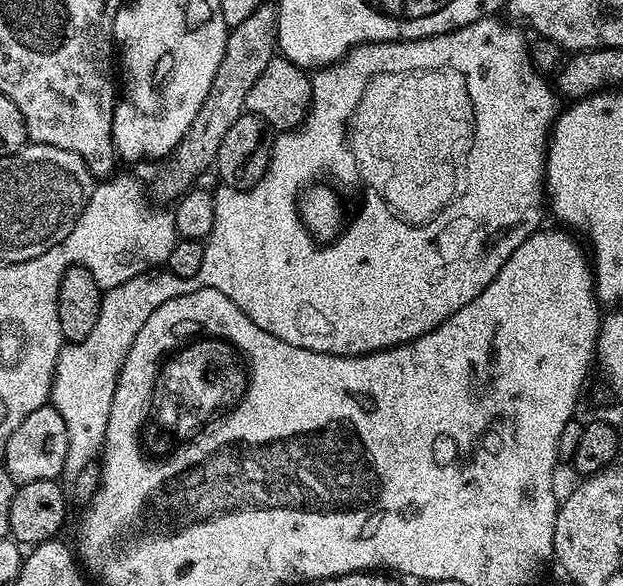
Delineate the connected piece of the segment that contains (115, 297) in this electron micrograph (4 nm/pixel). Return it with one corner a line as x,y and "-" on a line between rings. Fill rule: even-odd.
491,16
489,18
477,18
472,24
461,26
459,30
453,30
447,34
437,34
431,38
421,38
420,40
412,40
411,42
365,42
362,46
355,46
354,49
346,53
346,57
340,62
333,62
331,66
324,66
313,71
310,79
310,87
312,88
312,96
310,97
310,111
306,114
306,119
302,121
302,125
282,133
279,133
272,144
272,156
268,168
264,172
264,176
256,185
251,186
249,190
238,190
234,186
225,184
219,185
219,190
213,191
214,207
216,208
216,220
212,224
212,232
204,239
204,261
200,263
200,272
196,272
196,276
191,278
178,278
172,271
165,268
159,268
153,272
147,272
140,276
133,277
132,280
125,281
124,284
117,285
103,293
100,316
94,328
90,331
84,341
72,342
63,345
61,352
58,354
57,367
54,369
53,388
51,390
51,405
57,408
60,416
68,427
68,453
67,459
64,460
64,468
62,469
61,481
64,483
63,490
68,498
73,497
74,488
70,484
76,483
87,470
88,466
99,457
102,451
102,444
106,438
108,415
111,412
112,396
115,395
115,386
118,383
120,368
127,359
128,351
132,348
132,343
136,340
137,333
144,328
148,316
152,316
152,312
156,312
156,308
160,308
160,304
168,304
168,300
176,300
176,296
184,296
190,294
194,290
198,290
201,286
204,288
216,288
216,292
224,292
224,296
228,296
228,300
232,300
232,304
236,304
236,308
240,308
240,312
244,312
244,316
248,316
252,320
252,324
256,324
256,328
264,328
264,332
272,332
272,336
276,336
276,340
284,340
284,344
296,344
296,348
308,348
312,352
320,352
321,354
331,354
332,356
360,356
361,354
375,354
377,350
390,350
393,346
403,346
406,342
416,340
420,336
424,336
428,332
432,332
440,324
444,324
444,320
448,320
448,316
452,316
456,312
460,312
460,308
464,308
464,304
468,304
472,300
476,300
476,296
480,296
480,292
484,292
484,288
488,288
488,284
492,284
492,280
496,276
496,272
500,272
500,268
504,268
504,264
508,260
508,256
512,256
512,252
516,252
516,248
520,248
520,244
524,244
524,240
528,240
528,236
537,234
542,222
542,210
544,214
544,183
546,181
546,144
550,137
550,132
554,124
555,118
560,113
560,105
558,106
559,95
556,93
555,87
545,82
547,80
544,74
537,69
530,61
530,52
528,49
528,38
521,34
519,27
514,24
505,26
501,22
501,17
-
358,162
360,162
360,178
364,182
376,182
376,194
370,194
362,202
362,207
358,210
358,215
354,218
354,223
347,225
342,233
332,242
319,244
312,235
306,230
306,225
302,223
300,213
299,198
303,190
315,185
319,180
327,174
330,178
339,178
342,182
350,182
358,174

